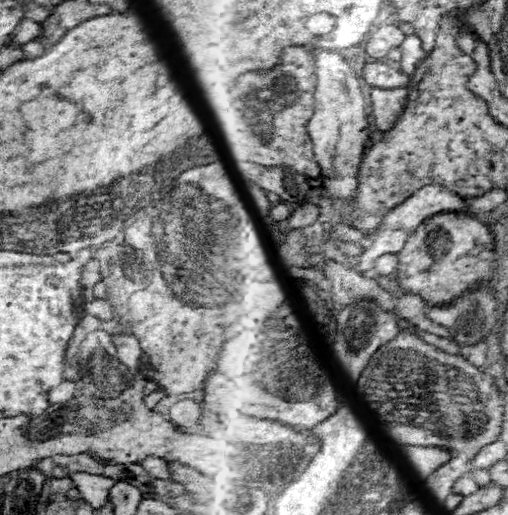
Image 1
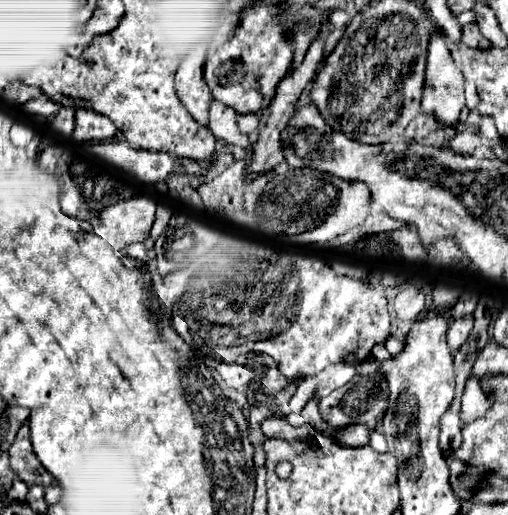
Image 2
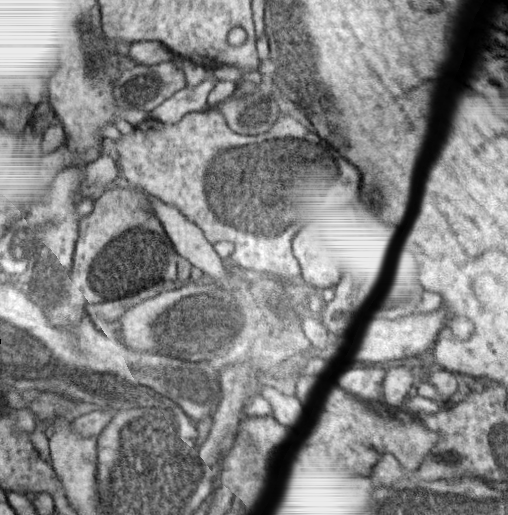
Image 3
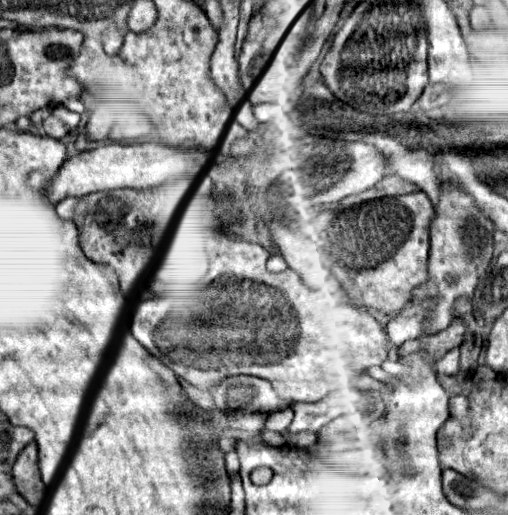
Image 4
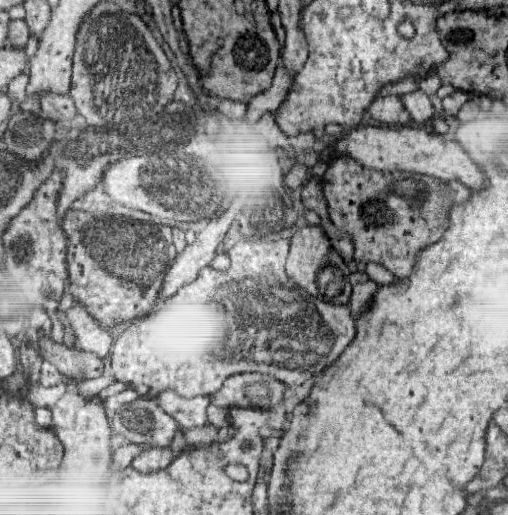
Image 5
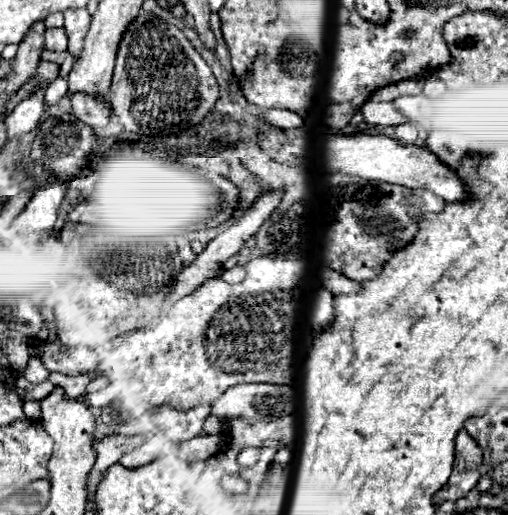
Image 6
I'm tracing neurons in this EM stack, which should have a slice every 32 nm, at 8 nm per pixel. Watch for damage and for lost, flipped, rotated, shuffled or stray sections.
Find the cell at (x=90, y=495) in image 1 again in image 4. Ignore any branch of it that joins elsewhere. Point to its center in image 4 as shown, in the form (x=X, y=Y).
(x=459, y=406)

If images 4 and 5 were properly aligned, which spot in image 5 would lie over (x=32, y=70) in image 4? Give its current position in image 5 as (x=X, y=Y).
(x=487, y=55)

